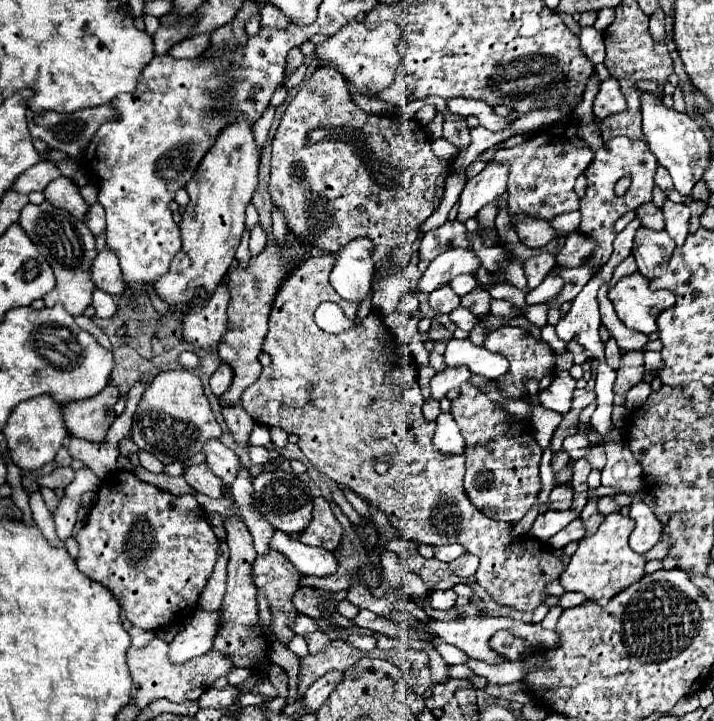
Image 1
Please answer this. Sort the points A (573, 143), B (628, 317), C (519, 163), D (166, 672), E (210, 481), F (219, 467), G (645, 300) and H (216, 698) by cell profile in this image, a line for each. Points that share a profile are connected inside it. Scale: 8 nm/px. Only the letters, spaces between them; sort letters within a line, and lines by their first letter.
A C
B G
D
E
F
H

